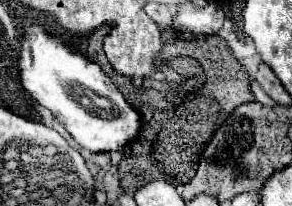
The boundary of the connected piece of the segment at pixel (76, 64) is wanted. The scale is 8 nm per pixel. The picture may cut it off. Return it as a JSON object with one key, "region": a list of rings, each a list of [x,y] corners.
{"region":[[[25,24],[23,32],[17,56],[21,86],[51,110],[79,146],[91,152],[111,152],[135,138],[139,130],[137,112],[95,62],[73,52],[67,44],[59,44],[59,38],[49,34],[43,24]]]}

